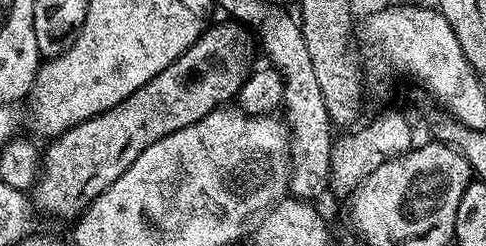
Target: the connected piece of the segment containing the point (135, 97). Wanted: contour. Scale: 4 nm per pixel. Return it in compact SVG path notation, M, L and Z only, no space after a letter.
M234 20L226 21L208 25L176 62L121 100L121 104L50 139L46 143L47 151L46 148L42 151L38 178L33 185L34 205L47 214L74 219L94 198L101 196L149 144L157 144L157 140L181 128L189 128L189 124L197 124L197 120L209 116L209 112L226 107L230 103L227 101L238 95L253 66L251 42L243 31L246 29Z

